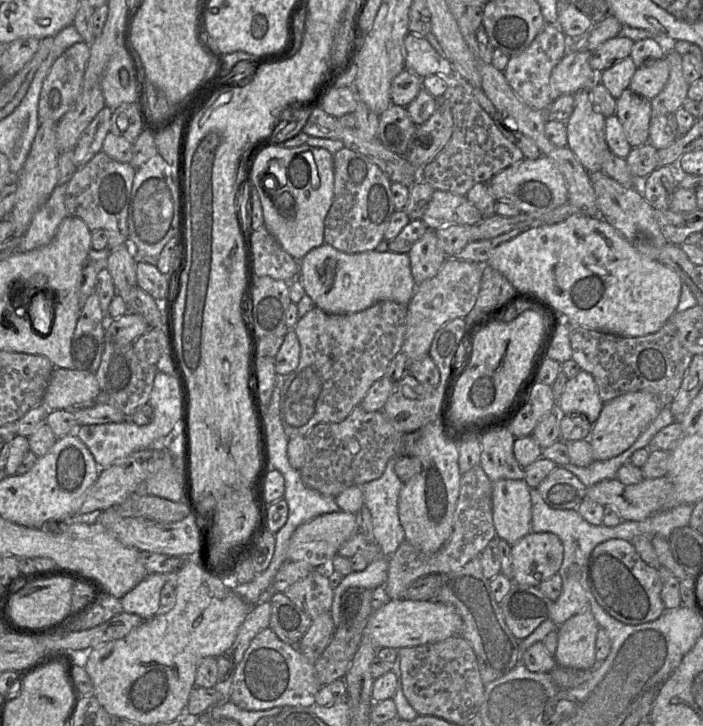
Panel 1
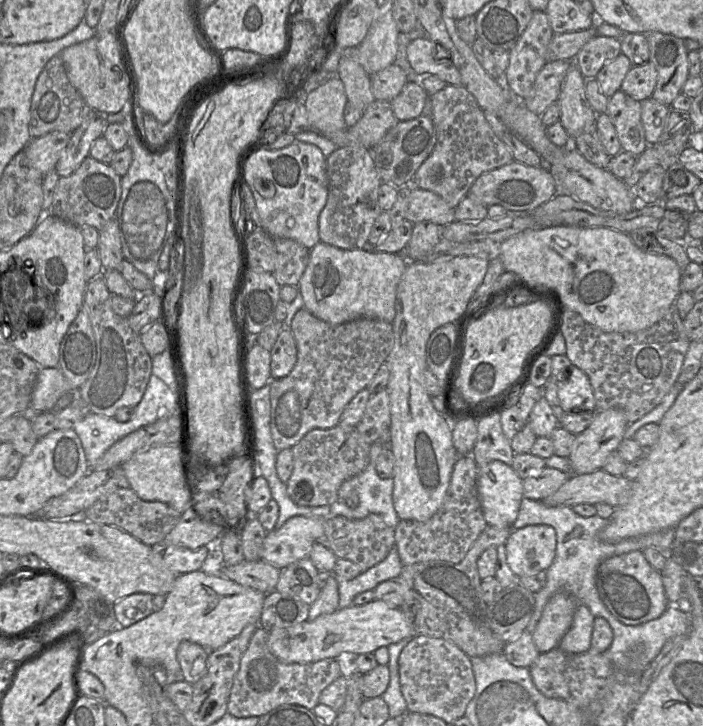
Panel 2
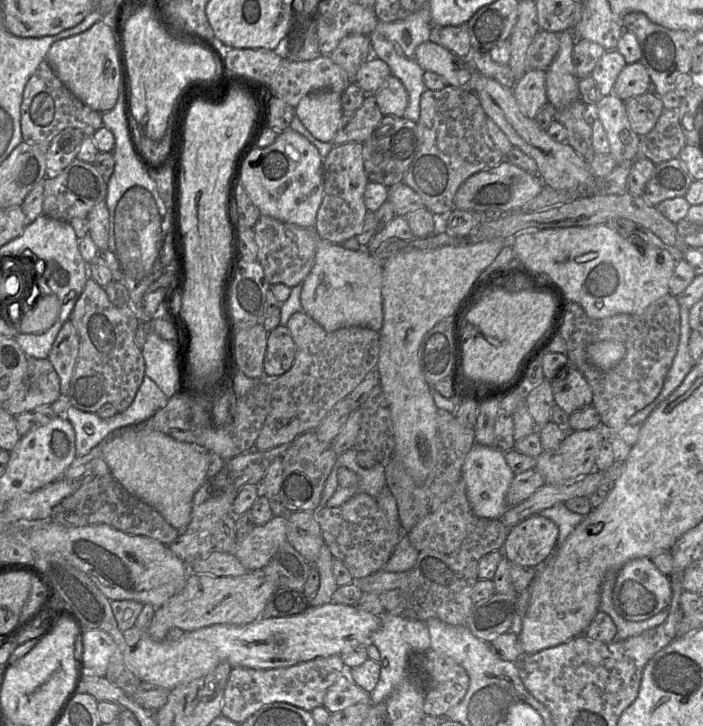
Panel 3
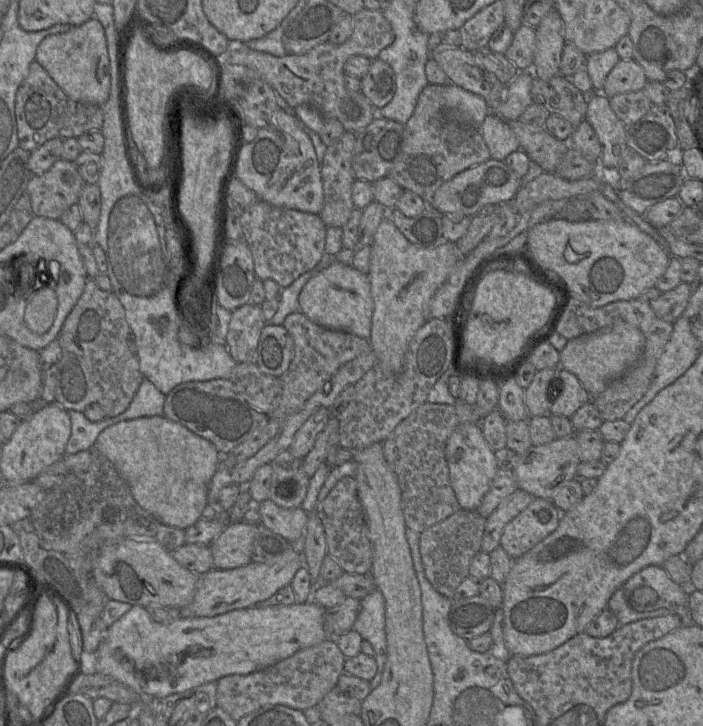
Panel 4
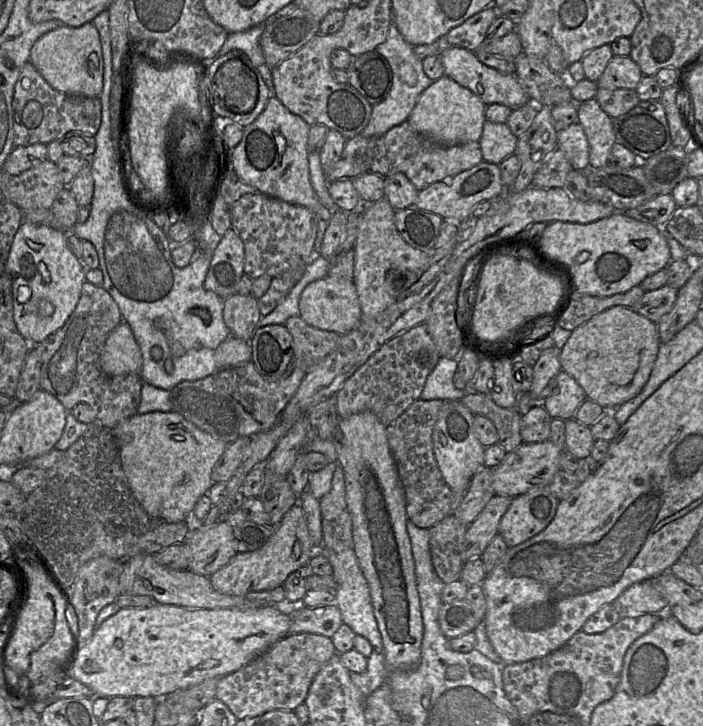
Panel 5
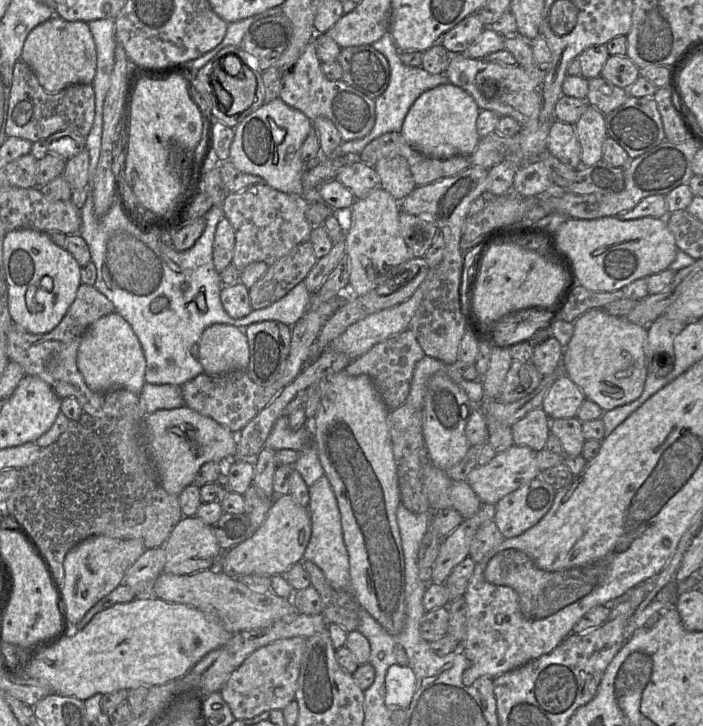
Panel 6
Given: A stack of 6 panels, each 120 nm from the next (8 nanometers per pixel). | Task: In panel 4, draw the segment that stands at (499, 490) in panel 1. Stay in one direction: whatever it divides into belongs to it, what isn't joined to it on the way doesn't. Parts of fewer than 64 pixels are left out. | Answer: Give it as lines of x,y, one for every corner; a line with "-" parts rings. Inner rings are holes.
462,424
449,437
445,447
445,458
450,483
460,509
474,511
480,506
499,468
494,452
483,436
480,424

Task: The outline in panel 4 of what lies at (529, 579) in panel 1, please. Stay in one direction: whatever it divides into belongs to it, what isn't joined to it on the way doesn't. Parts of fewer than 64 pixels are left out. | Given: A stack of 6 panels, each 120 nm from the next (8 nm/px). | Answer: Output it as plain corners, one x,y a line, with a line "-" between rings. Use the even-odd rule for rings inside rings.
534,500
504,528
500,546
517,559
553,533
559,525
558,508
551,500

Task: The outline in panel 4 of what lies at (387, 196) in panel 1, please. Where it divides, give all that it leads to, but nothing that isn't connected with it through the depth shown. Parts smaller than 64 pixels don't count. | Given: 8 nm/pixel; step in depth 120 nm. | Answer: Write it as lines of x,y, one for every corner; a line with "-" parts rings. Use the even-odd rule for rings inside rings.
345,131
333,144
327,147
321,164
321,177
324,192
324,205
319,216
326,228
342,228
355,208
352,201
352,185
355,181
352,169
356,134

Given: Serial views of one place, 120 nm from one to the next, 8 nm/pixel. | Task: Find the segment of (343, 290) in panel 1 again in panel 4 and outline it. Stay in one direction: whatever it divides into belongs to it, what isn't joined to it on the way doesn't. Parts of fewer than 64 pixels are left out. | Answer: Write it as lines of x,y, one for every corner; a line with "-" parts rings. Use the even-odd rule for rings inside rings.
334,261
317,272
301,290
298,302
301,312
317,325
369,340
374,310
370,281
352,265

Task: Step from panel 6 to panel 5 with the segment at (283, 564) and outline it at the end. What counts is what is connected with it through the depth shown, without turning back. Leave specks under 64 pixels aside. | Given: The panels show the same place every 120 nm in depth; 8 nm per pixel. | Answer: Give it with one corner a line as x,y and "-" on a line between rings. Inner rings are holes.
297,503
274,527
274,533
262,547
250,552
237,552
226,565
211,574
209,579
216,591
227,595
246,596
250,592
271,590
282,586
292,572
307,568
307,563
315,553
303,509

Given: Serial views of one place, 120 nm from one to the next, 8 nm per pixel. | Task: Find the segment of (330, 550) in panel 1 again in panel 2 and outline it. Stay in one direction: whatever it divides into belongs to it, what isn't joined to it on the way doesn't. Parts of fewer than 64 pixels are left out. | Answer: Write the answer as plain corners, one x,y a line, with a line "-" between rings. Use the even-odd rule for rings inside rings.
295,516
279,529
267,533
260,560
281,569
295,561
309,558
313,543
324,536
324,519

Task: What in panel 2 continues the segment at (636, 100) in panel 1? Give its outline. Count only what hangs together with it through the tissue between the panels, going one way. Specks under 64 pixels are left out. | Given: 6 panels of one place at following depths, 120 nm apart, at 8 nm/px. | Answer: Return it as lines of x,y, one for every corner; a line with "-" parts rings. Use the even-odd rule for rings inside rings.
618,90
609,98
605,113
616,128
622,151
639,155
647,148
640,101

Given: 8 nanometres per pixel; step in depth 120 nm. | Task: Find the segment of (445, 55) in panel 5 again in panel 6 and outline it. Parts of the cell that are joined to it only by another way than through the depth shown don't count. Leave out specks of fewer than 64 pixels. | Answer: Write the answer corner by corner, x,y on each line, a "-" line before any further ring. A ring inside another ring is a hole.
452,54
445,71
449,82
469,93
480,110
491,110
501,117
510,116
521,126
538,117
542,104
540,81
532,79
518,64
506,65

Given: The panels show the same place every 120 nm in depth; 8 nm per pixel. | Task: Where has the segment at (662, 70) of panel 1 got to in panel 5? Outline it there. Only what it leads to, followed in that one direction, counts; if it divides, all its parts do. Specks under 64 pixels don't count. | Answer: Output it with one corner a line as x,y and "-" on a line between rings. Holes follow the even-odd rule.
614,55
596,84
606,89
636,89
642,77
640,67
630,56

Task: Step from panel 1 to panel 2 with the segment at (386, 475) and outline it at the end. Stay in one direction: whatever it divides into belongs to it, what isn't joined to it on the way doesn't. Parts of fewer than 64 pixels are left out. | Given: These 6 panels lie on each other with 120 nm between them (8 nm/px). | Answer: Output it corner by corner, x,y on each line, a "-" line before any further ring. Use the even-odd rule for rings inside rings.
369,464
360,474
343,482
338,500
330,505
331,516
362,519
369,514
378,514
386,525
395,528
400,519
392,502
393,487
392,478
381,478
373,464
-
351,492
358,494
359,504
356,508
350,508
345,503

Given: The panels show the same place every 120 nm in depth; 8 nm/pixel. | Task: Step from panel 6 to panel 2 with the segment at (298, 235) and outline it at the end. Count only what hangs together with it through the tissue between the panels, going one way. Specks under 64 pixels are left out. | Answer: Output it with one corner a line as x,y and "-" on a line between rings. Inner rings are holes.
273,238
276,250
276,268
272,273
280,286
296,286
307,267
310,249
300,243
283,238

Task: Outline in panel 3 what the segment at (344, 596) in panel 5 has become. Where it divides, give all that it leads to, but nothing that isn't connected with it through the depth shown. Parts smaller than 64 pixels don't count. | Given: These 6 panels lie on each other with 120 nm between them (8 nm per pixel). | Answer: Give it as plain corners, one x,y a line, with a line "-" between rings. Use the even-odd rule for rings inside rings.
387,611
379,616
380,624
371,635
371,642
379,650
381,671
376,687
370,693
371,704
377,704
386,699
396,686
408,676
410,660
431,649
430,634
425,622
397,616

